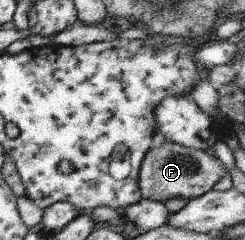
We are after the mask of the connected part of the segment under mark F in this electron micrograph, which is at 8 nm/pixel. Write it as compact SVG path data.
M164 142L158 148L150 148L139 167L137 184L141 199L165 203L174 198L196 199L212 189L212 186L228 172L218 159L199 149Z

